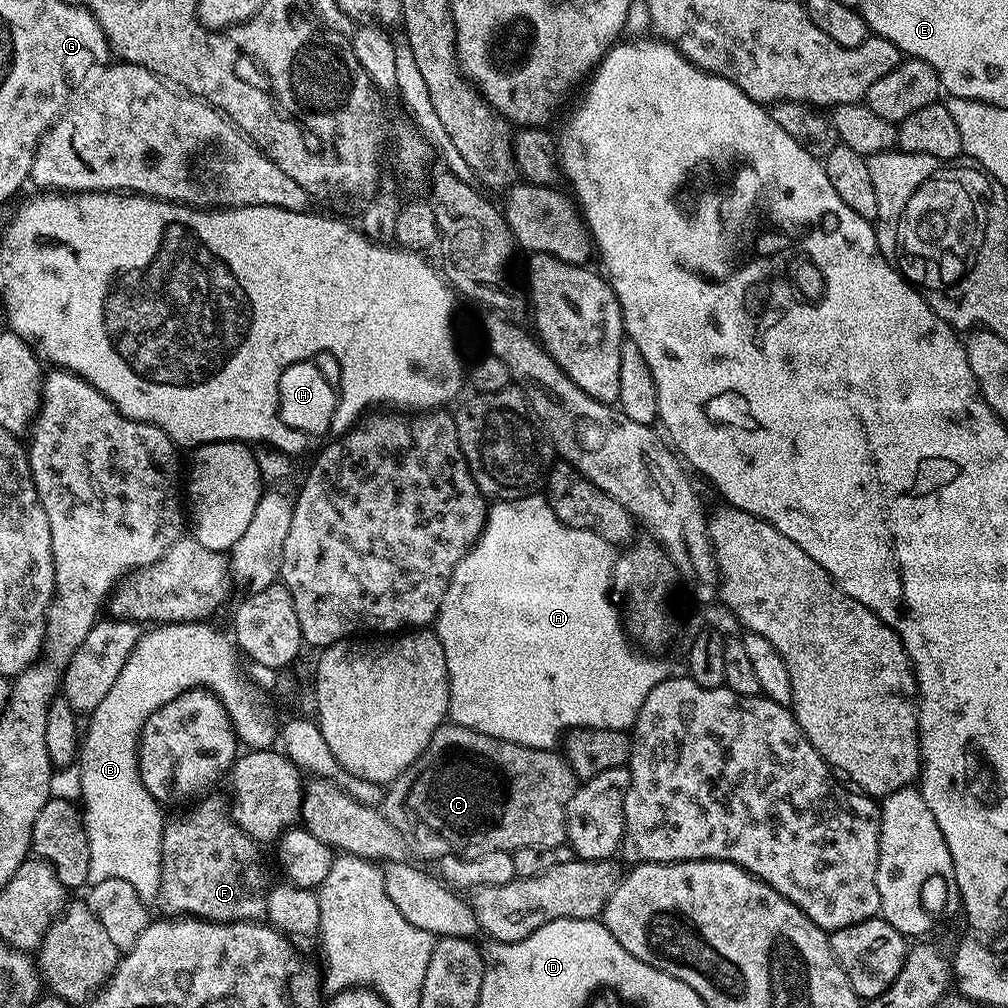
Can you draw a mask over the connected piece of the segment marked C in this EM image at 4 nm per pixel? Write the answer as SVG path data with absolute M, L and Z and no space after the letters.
M445 722L434 730L427 755L434 773L434 803L422 824L442 830L449 854L469 857L523 848L556 850L567 841L566 814L578 781L559 751L527 748Z

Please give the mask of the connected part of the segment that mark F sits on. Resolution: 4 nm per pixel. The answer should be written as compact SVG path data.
M203 800L196 802L201 804L193 803L189 812L173 820L171 817L164 825L158 904L173 917L195 916L197 920L213 920L219 924L232 924L235 920L259 921L265 915L264 898L270 887L268 872L260 857L261 845L229 819L226 804L220 800Z

